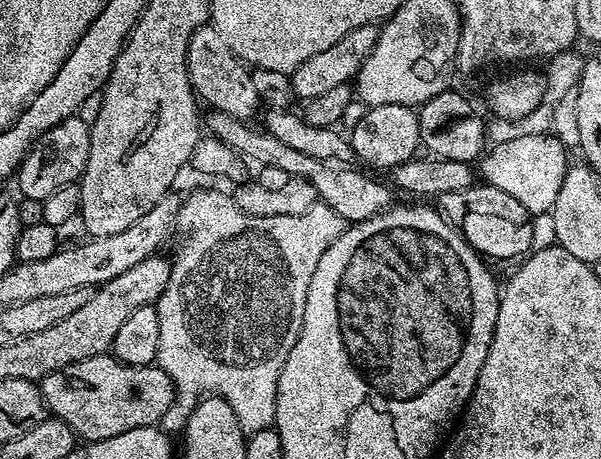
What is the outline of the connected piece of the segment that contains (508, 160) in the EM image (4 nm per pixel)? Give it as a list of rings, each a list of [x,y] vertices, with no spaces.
[[[549,132],[521,135],[520,138],[509,139],[508,142],[491,144],[485,150],[481,158],[483,161],[480,177],[485,184],[498,187],[512,195],[518,202],[520,210],[528,211],[530,215],[549,213],[558,188],[562,185],[564,172],[562,153],[564,153],[562,142]]]

